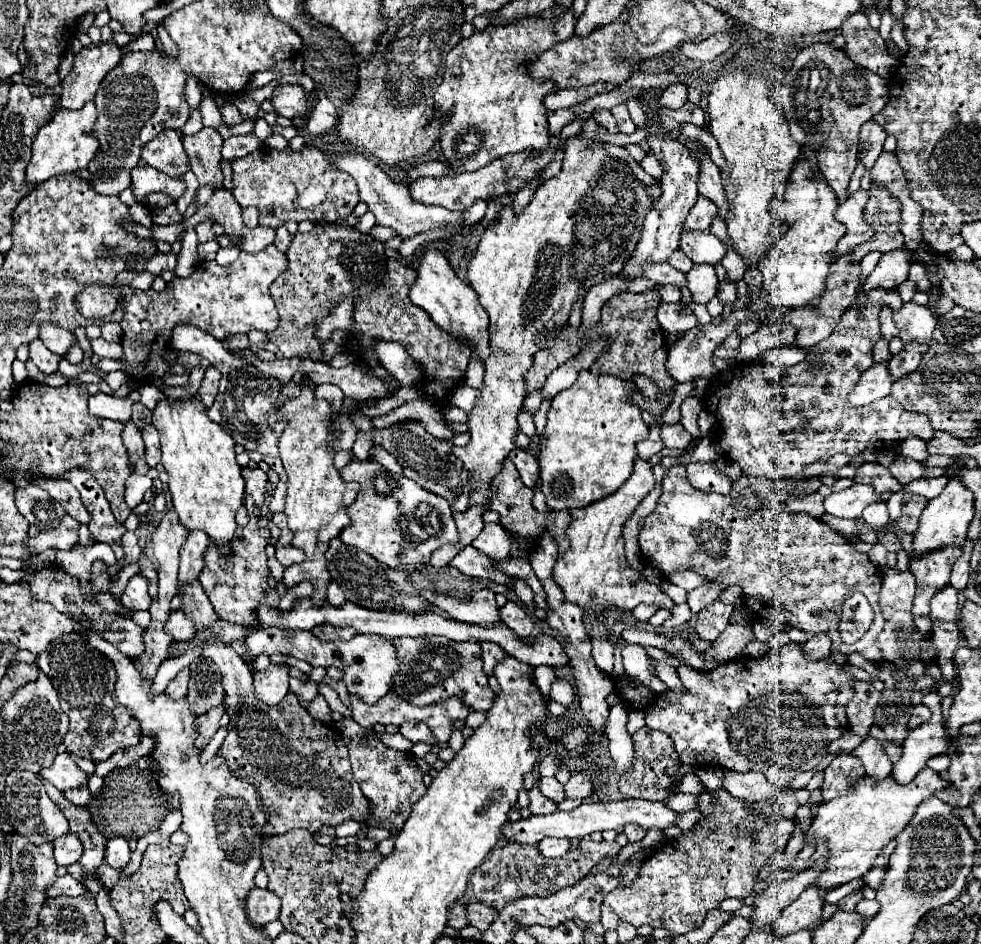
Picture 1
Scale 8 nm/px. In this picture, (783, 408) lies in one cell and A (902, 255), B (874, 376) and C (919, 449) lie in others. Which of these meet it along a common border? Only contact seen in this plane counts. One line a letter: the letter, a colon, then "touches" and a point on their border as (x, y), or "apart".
A: touches (879, 287)
B: touches (853, 387)
C: touches (912, 435)

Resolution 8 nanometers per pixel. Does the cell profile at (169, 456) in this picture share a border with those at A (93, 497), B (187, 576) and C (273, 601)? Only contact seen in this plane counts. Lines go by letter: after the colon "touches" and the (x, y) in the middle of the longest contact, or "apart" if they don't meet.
A: apart
B: touches (203, 532)
C: touches (231, 544)

